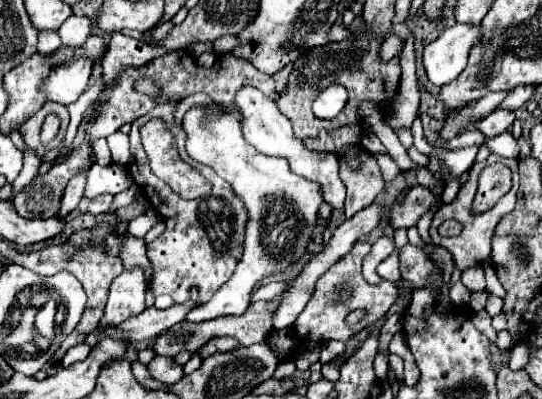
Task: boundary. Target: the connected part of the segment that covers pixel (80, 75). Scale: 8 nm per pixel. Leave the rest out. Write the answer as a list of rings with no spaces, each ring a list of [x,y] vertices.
[[[73,60],[71,64],[55,68],[55,72],[43,82],[43,92],[49,100],[69,106],[87,88],[91,66],[93,64],[89,60]]]

